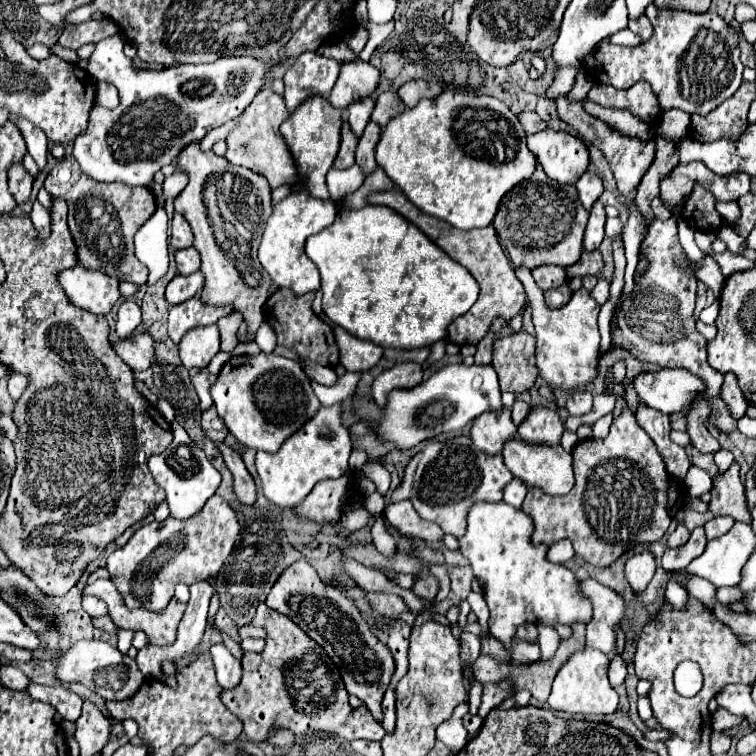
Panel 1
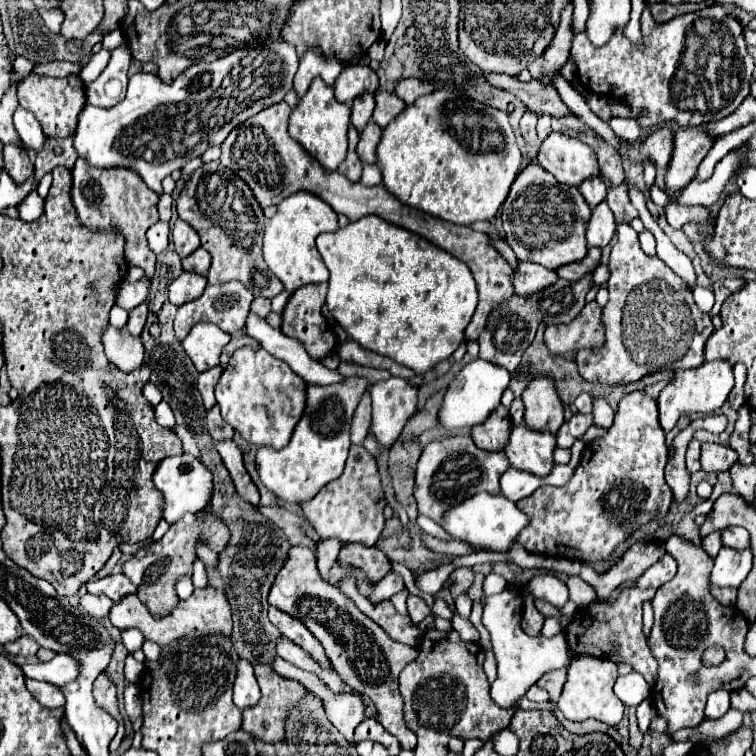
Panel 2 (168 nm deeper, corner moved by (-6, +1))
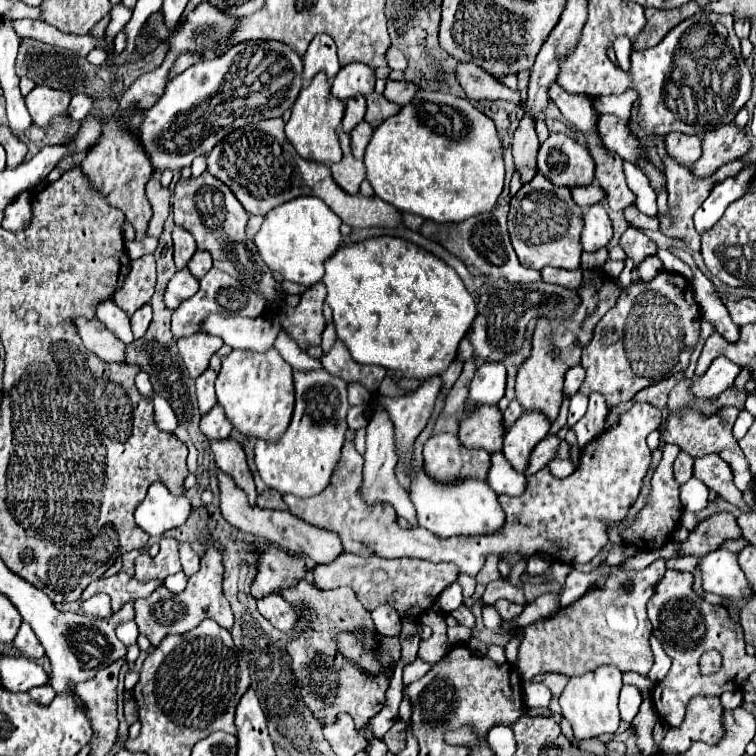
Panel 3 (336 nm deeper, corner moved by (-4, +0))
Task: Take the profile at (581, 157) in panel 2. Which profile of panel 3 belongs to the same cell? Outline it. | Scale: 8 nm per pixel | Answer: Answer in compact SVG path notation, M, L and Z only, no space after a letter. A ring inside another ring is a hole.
M552 133L538 151L538 173L558 187L590 185L594 181L594 159L590 151L560 133Z

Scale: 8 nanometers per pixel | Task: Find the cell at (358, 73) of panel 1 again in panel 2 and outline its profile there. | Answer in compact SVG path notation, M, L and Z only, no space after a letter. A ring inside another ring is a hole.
M354 64L346 66L334 84L334 94L338 102L350 104L358 94L376 92L378 90L378 74L370 66Z

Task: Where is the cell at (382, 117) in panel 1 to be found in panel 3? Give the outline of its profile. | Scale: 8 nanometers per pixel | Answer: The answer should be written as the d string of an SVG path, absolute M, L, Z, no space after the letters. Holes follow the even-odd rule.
M378 93L366 95L366 103L368 103L368 109L366 109L364 121L368 121L372 127L380 125L388 117L396 115L396 111L400 111L400 105L394 105L392 101L384 99L384 95L378 95Z

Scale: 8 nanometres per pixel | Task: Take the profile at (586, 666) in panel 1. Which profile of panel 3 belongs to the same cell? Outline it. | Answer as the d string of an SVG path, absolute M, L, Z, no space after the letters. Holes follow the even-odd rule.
M602 665L580 677L572 677L560 695L562 715L568 719L574 735L578 739L590 739L604 733L614 733L620 725L618 695L622 689L622 673L618 667Z

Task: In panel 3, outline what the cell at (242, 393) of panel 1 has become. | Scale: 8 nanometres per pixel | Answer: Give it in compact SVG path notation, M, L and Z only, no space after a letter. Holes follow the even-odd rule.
M234 349L222 359L222 369L216 379L216 395L234 429L250 437L276 441L288 429L294 409L292 367L276 349L268 349L266 353Z

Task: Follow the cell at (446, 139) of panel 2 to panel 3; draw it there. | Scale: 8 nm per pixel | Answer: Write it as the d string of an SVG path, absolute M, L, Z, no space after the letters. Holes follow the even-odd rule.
M422 89L408 105L400 109L400 113L392 115L374 129L366 147L364 165L366 179L382 201L394 205L398 211L408 211L436 223L460 223L472 215L490 211L496 205L504 185L502 145L496 135L494 121L466 99Z

